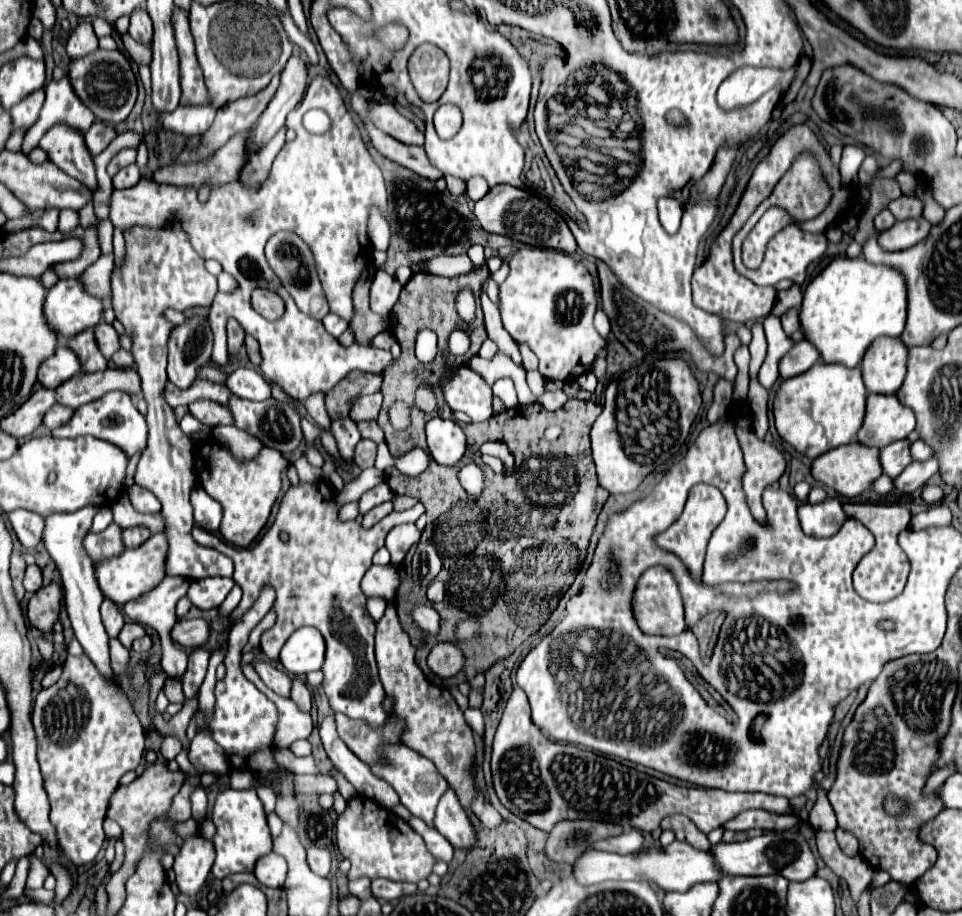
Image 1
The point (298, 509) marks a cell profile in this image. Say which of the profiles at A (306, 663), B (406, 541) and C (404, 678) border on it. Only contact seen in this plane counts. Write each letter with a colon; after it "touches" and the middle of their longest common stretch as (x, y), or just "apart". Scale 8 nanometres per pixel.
A: touches (320, 634)
B: touches (395, 526)
C: touches (375, 661)

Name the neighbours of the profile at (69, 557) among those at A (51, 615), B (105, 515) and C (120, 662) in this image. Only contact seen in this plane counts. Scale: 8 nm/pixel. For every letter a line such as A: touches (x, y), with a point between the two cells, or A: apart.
A: touches (61, 592)
B: touches (93, 518)
C: touches (109, 658)

